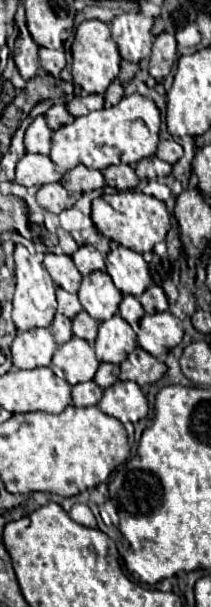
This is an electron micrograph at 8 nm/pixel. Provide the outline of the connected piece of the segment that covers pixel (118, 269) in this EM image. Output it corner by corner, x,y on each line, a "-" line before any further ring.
124,246
114,248
107,255
106,270
122,294
132,294
140,298
142,292
152,284
150,270
142,254

